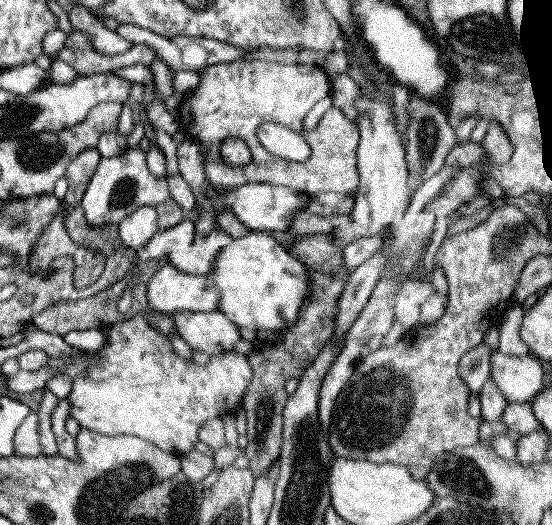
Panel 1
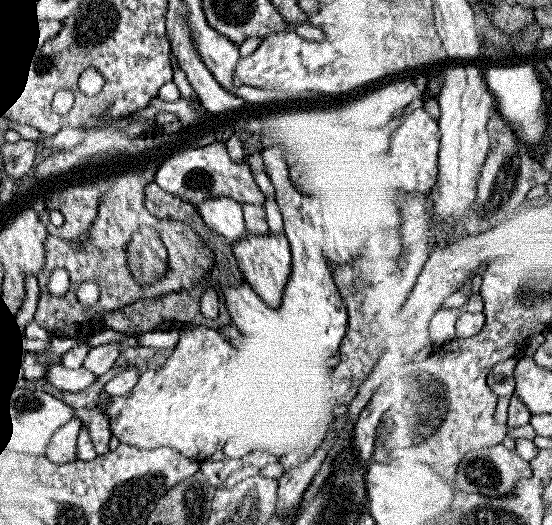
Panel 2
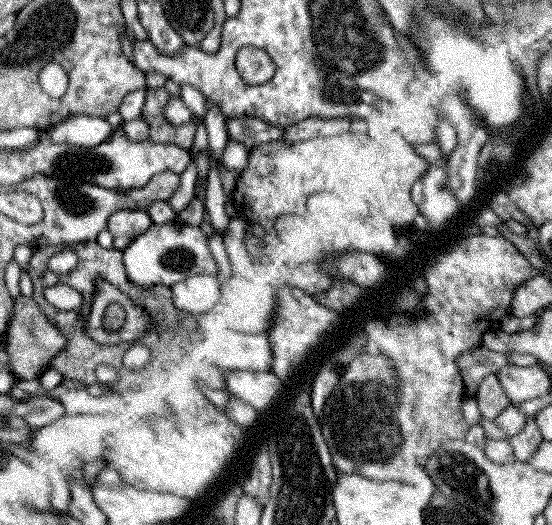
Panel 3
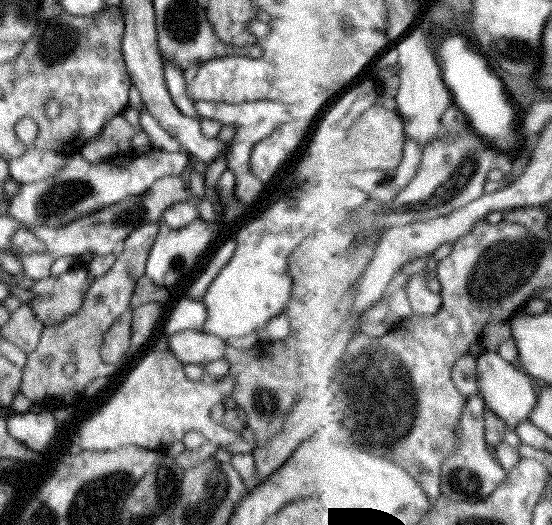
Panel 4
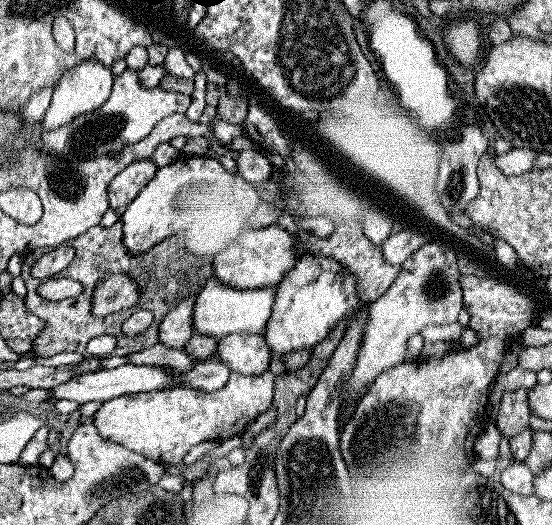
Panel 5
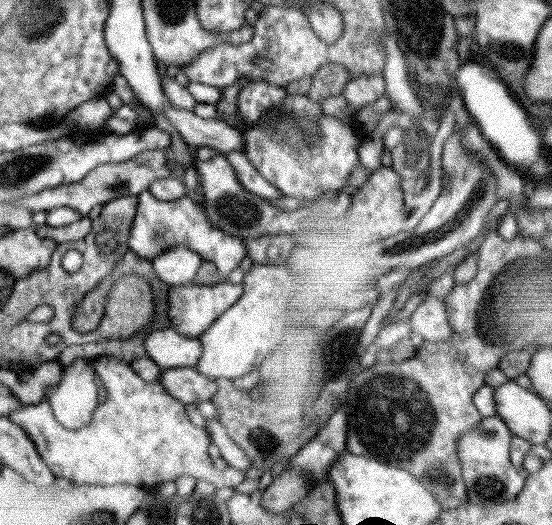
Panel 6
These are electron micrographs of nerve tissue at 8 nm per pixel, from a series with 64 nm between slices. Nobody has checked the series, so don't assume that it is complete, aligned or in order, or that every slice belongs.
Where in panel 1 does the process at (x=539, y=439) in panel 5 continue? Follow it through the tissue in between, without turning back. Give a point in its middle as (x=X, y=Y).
(x=532, y=449)

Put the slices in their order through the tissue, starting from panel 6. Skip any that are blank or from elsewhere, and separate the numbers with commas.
6, 4, 2, 1, 3, 5

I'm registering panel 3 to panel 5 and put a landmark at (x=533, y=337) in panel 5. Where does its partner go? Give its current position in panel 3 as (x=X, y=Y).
(x=505, y=323)

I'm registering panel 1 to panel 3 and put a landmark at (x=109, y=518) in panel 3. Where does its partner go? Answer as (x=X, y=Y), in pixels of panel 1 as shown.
(x=88, y=459)

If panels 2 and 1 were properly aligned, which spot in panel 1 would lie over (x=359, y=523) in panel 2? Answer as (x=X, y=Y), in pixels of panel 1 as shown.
(x=318, y=512)

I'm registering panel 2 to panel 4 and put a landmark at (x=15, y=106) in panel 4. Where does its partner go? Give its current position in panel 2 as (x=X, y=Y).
(x=54, y=80)

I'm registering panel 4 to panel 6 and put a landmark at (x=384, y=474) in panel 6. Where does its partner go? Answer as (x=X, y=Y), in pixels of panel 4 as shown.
(x=366, y=460)

